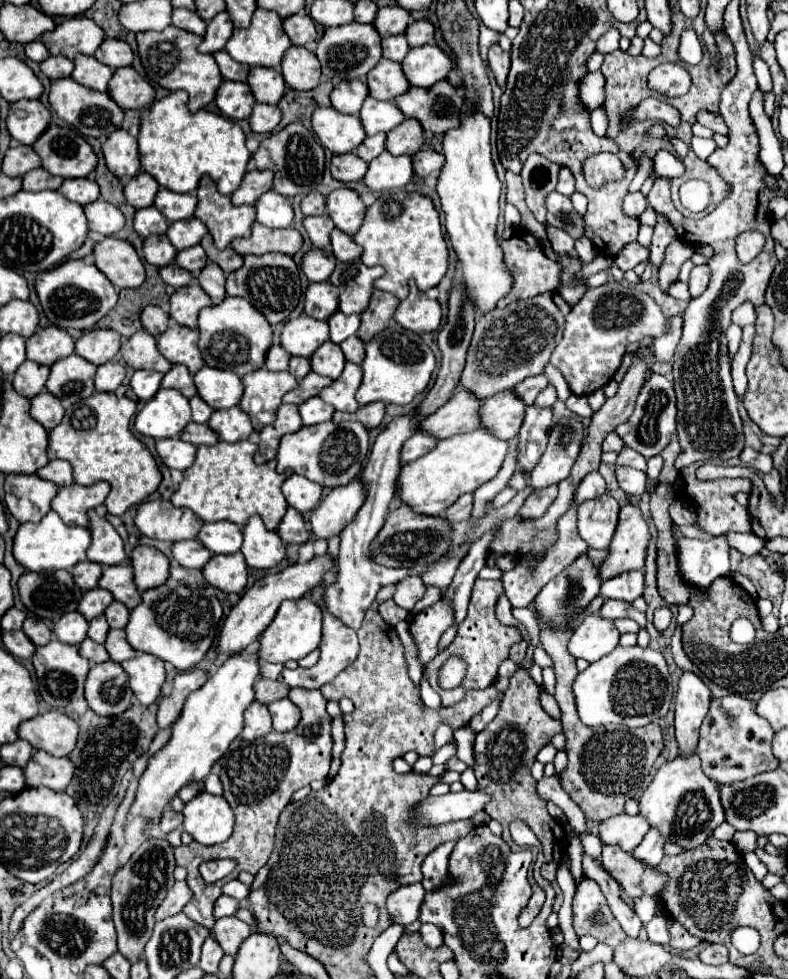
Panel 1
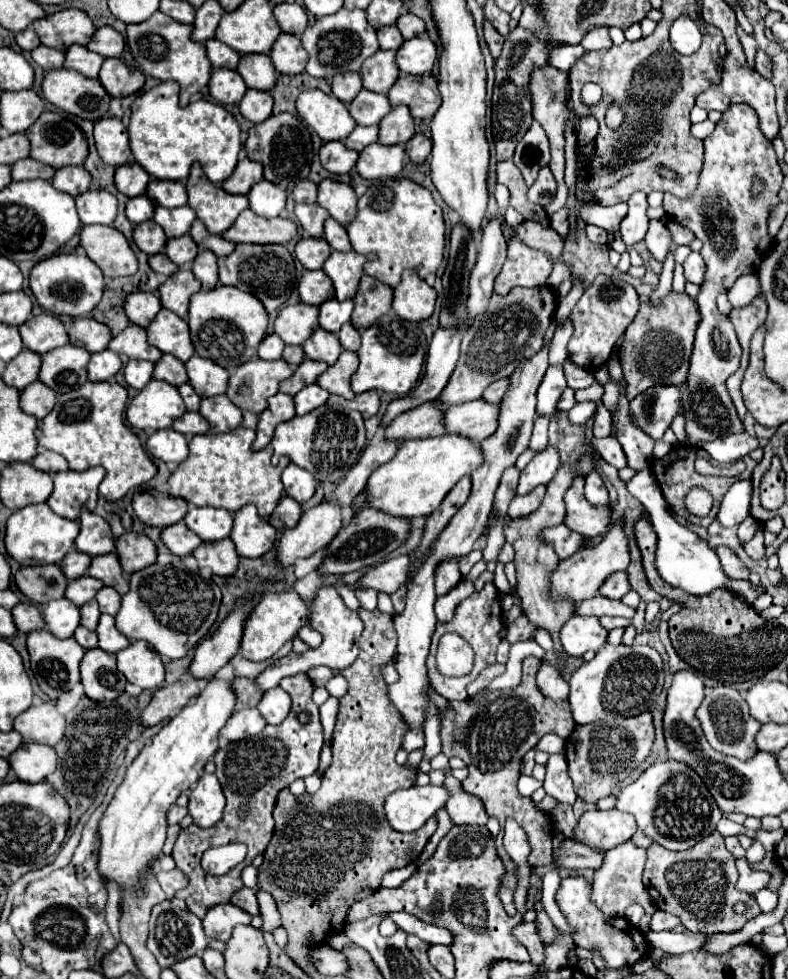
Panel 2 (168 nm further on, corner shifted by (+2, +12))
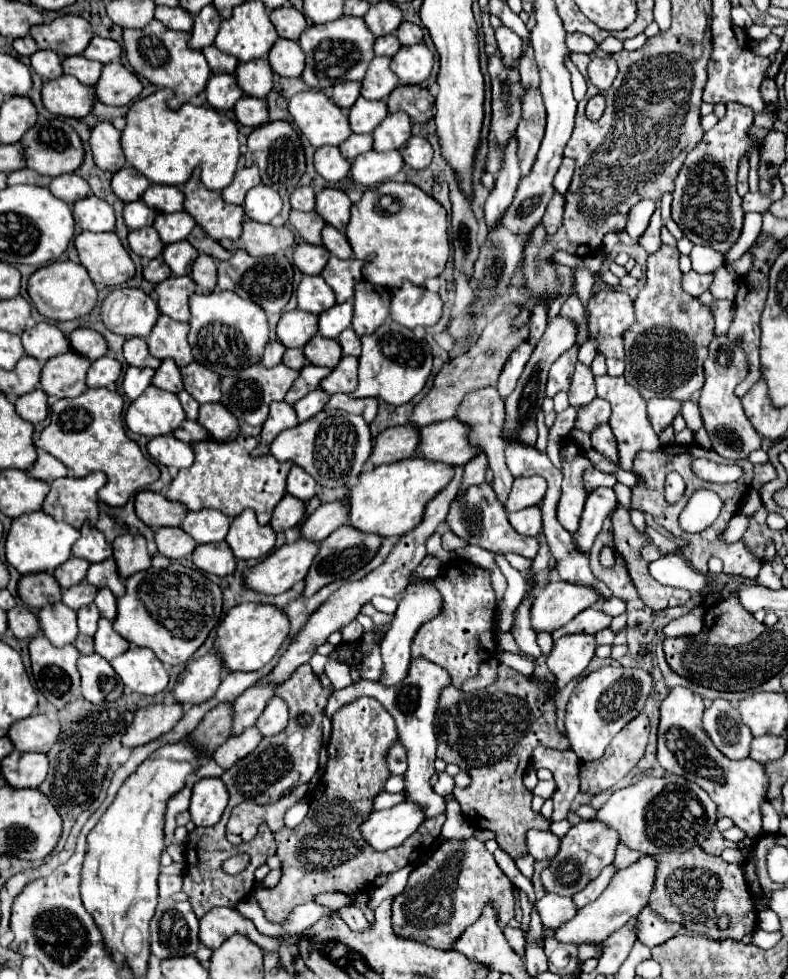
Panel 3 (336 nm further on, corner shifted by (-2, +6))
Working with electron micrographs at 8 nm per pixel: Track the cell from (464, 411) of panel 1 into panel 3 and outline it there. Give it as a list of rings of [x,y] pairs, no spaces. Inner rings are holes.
[[[395,425],[383,429],[373,441],[373,453],[369,461],[377,467],[383,463],[395,463],[407,457],[413,457],[419,447],[421,433],[415,425]]]

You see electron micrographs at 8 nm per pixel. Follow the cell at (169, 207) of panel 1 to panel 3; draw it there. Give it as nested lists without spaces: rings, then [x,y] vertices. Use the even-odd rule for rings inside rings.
[[[151,185],[143,193],[143,201],[153,209],[183,209],[185,195],[179,187],[167,187],[167,185]]]

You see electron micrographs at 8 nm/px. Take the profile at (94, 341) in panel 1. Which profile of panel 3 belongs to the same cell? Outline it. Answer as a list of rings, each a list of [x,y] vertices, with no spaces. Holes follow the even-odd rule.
[[[75,329],[69,335],[69,343],[75,353],[79,353],[91,361],[95,361],[107,353],[107,343],[105,343],[103,335],[97,331],[91,331],[91,329]]]

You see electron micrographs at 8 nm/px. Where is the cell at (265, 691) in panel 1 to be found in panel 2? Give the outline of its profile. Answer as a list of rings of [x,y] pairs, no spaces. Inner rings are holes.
[[[237,677],[233,679],[233,691],[237,693],[237,709],[235,711],[241,711],[241,709],[247,709],[247,707],[255,707],[263,693],[259,691],[259,687],[255,685],[253,679],[243,679],[243,677]]]

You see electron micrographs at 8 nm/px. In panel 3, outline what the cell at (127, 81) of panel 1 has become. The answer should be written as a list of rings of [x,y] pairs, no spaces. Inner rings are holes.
[[[119,61],[103,65],[101,79],[97,83],[97,99],[105,105],[129,105],[141,93],[143,85],[135,73],[131,73]]]

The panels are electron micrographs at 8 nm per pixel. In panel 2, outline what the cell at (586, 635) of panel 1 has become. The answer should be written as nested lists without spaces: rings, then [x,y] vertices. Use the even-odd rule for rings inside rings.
[[[571,617],[559,631],[567,657],[583,657],[587,651],[597,651],[605,643],[605,637],[607,631],[597,617]]]

